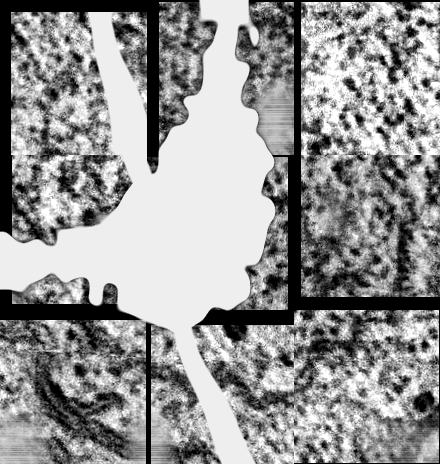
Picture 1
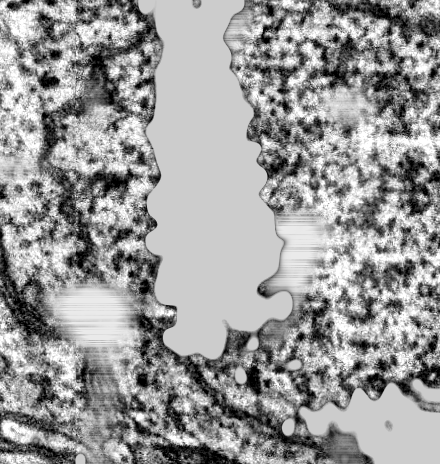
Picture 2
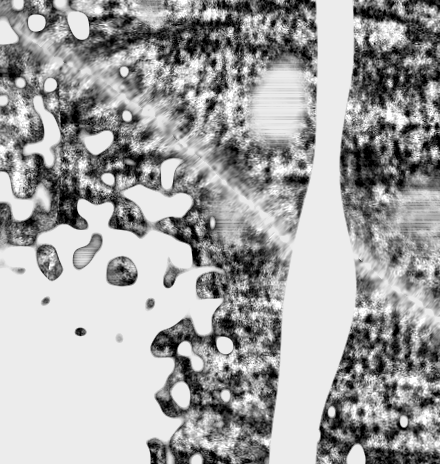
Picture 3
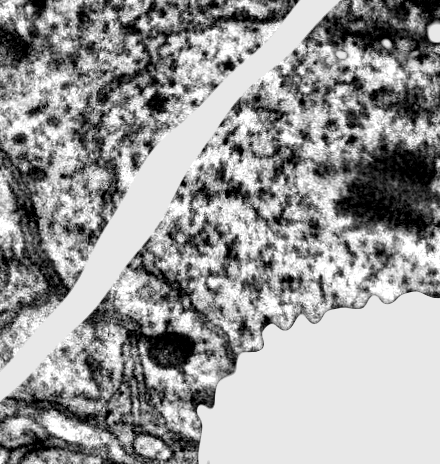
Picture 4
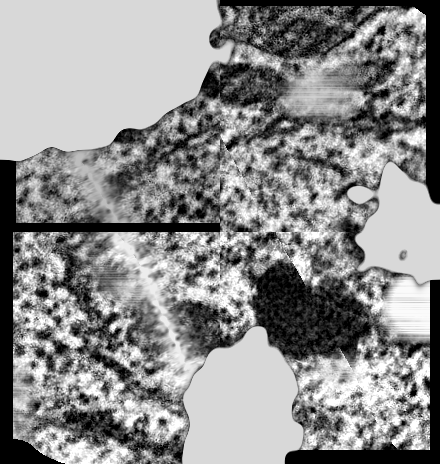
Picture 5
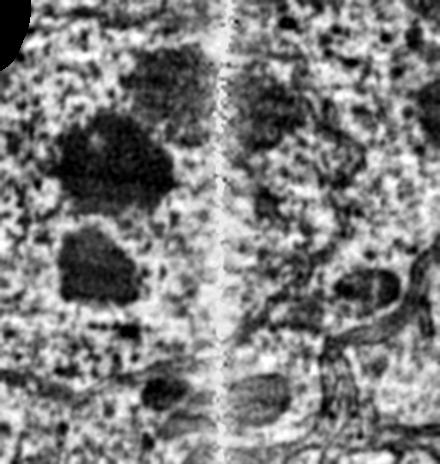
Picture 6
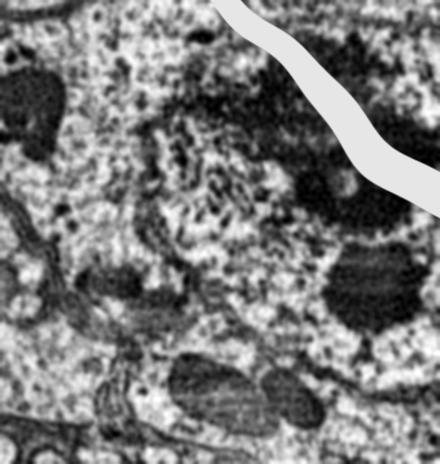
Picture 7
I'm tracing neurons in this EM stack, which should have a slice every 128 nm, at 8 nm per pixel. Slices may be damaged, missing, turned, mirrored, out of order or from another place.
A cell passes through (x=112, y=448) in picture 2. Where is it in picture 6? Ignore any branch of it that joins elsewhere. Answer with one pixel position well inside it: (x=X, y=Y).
(x=306, y=461)

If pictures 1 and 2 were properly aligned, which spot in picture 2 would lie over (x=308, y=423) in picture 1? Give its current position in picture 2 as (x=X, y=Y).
(x=3, y=99)

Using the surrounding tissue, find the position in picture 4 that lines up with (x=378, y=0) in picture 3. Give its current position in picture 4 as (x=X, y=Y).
(x=422, y=14)

